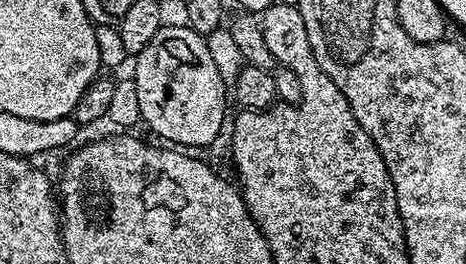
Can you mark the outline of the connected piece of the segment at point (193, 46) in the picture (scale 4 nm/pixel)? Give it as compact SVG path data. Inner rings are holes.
M166 24L155 35L155 39L151 39L151 43L147 43L147 47L143 47L143 51L136 54L135 61L137 61L137 66L134 67L133 73L131 73L131 79L135 83L135 91L139 91L139 111L141 112L141 119L146 126L149 124L151 132L158 133L158 135L162 137L162 139L160 138L162 142L172 143L177 147L189 147L185 145L209 145L217 136L220 135L221 128L223 128L224 125L226 128L227 117L225 121L225 89L227 89L227 83L219 75L219 67L215 67L215 59L211 59L211 51L207 51L205 37L197 34L195 30L189 27L188 24Z

